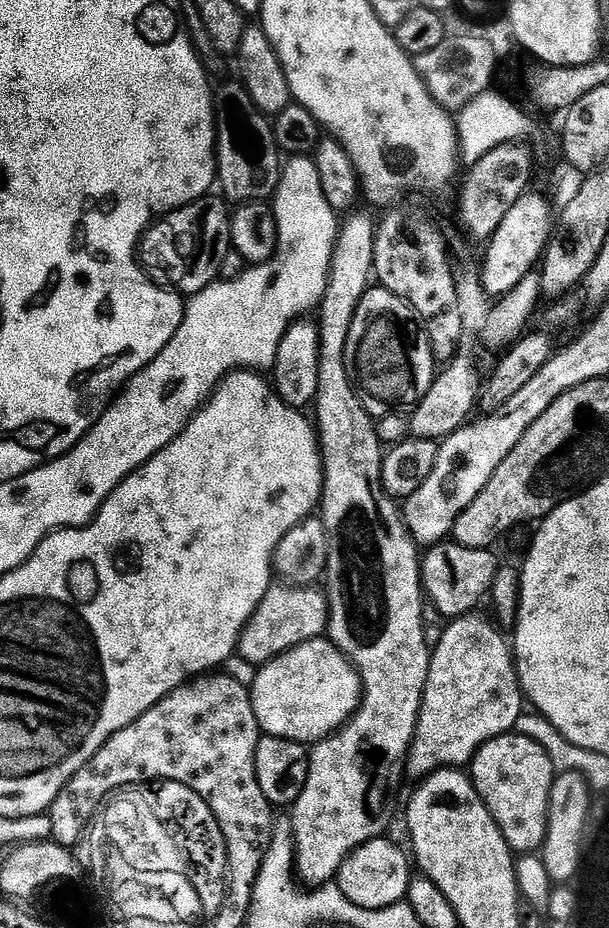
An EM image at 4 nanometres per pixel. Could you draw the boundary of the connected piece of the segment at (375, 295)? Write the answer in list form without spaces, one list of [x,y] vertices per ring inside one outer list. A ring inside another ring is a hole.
[[[379,286],[369,287],[368,292],[362,298],[362,302],[356,308],[354,314],[354,322],[350,326],[350,338],[346,338],[346,374],[350,378],[353,388],[356,389],[356,397],[364,404],[364,409],[371,412],[373,417],[390,416],[393,414],[408,414],[413,408],[420,405],[420,400],[426,398],[426,390],[430,390],[430,386],[436,380],[438,371],[438,361],[432,354],[432,344],[428,340],[428,331],[425,330],[419,316],[414,309],[408,305],[402,298],[398,298],[398,294],[394,294],[390,290]]]

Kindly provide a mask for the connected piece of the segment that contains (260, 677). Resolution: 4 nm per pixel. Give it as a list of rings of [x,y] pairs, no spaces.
[[[328,638],[302,642],[263,665],[257,671],[254,682],[250,685],[250,691],[261,733],[265,736],[297,740],[305,746],[331,736],[356,711],[362,695],[360,676],[357,675],[356,669]]]

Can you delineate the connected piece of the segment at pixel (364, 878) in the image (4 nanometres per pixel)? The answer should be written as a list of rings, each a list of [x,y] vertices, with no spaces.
[[[388,838],[371,840],[361,848],[354,849],[342,862],[338,873],[338,887],[342,894],[346,894],[350,902],[370,910],[389,908],[392,904],[401,903],[407,897],[408,884],[414,879],[409,853],[405,849],[404,852],[398,845],[391,844]]]

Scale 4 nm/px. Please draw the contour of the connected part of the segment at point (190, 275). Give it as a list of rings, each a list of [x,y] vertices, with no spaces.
[[[202,196],[173,212],[166,212],[145,231],[138,245],[142,267],[161,288],[178,292],[181,297],[191,298],[217,283],[221,275],[220,267],[228,252],[230,256],[232,242],[230,208],[217,196]]]

